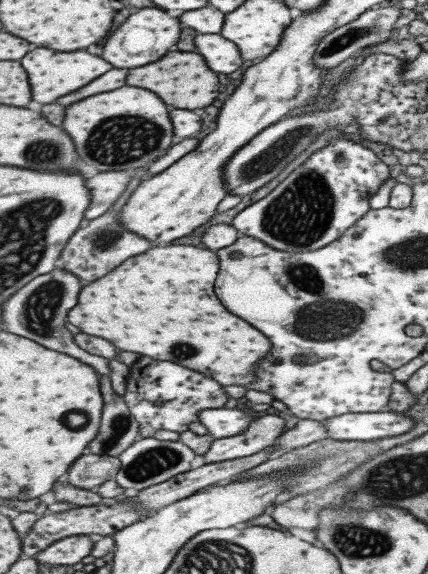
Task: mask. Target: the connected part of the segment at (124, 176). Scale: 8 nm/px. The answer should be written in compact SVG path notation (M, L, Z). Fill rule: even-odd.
M106 171L86 182L89 192L92 194L90 209L86 209L86 219L94 220L105 215L117 198L122 196L126 186L130 182L130 173Z

